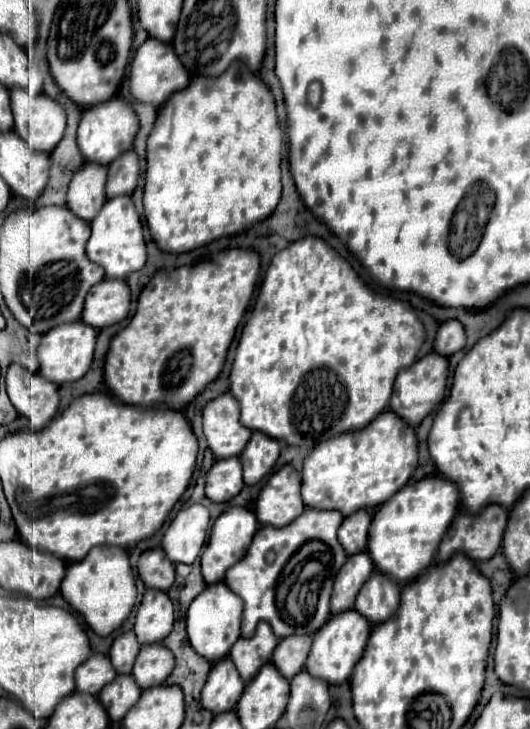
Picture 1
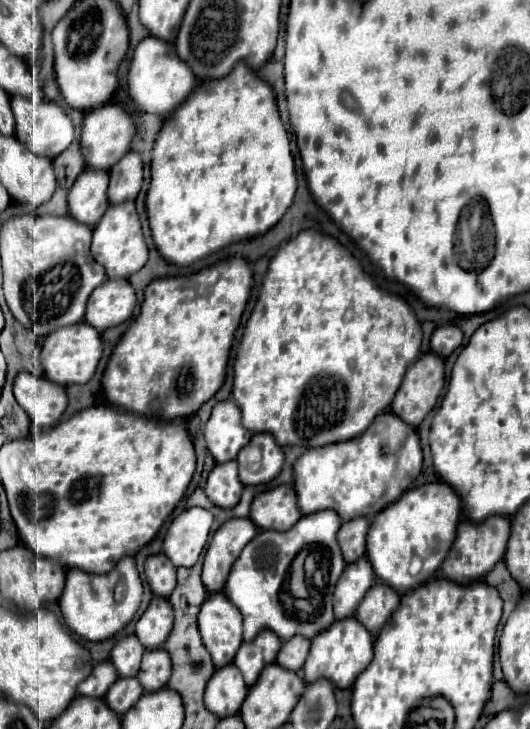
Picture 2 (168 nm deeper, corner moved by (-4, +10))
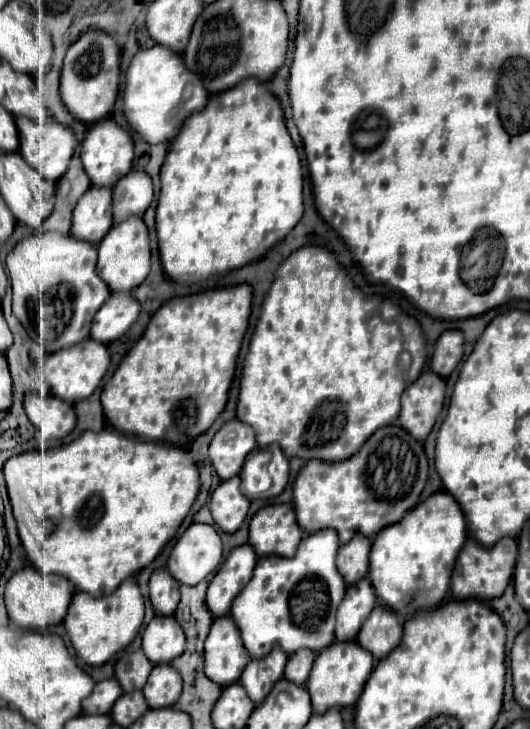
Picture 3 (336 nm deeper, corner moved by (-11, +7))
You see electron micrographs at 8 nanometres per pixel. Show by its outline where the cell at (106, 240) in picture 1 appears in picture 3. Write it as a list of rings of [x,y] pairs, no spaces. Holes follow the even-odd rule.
[[[131,217],[119,225],[113,225],[111,231],[103,237],[103,245],[97,245],[99,251],[99,263],[97,271],[99,277],[111,287],[113,293],[131,293],[135,287],[139,287],[151,267],[151,251],[149,251],[149,237],[147,227],[141,217]]]

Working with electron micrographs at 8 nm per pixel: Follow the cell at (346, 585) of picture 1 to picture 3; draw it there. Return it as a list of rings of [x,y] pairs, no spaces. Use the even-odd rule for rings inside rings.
[[[361,579],[359,583],[347,587],[347,593],[343,597],[343,603],[337,611],[337,627],[335,627],[335,639],[351,641],[359,633],[359,627],[367,619],[367,615],[377,605],[377,597],[373,593],[373,587],[367,579]]]

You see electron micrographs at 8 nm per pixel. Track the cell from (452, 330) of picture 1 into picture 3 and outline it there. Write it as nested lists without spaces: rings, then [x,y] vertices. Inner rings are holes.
[[[445,331],[435,345],[435,353],[431,357],[431,371],[437,373],[441,379],[447,379],[463,357],[463,343],[465,341],[461,331]]]

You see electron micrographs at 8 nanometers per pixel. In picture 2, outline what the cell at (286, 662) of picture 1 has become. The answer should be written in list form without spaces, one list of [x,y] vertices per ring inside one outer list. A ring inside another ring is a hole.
[[[292,636],[292,640],[282,642],[282,648],[278,652],[276,662],[282,668],[288,668],[292,672],[300,672],[304,666],[304,660],[308,656],[308,648],[310,648],[310,640],[304,636]]]

